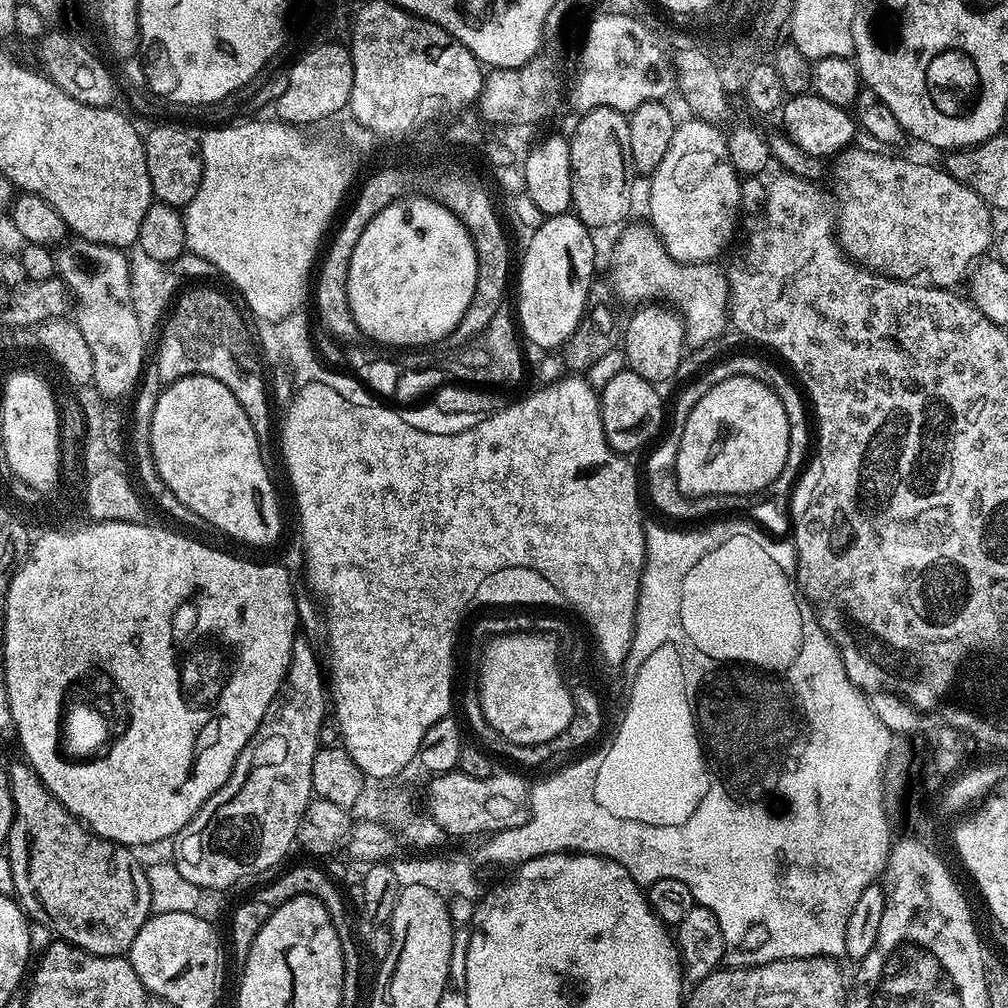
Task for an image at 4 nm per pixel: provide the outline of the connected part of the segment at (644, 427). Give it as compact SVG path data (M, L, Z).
M631 370L622 371L606 383L604 389L598 392L600 398L600 417L608 444L618 453L633 454L643 444L651 445L656 431L666 424L666 408L663 408L664 400L655 383L642 378L637 372Z

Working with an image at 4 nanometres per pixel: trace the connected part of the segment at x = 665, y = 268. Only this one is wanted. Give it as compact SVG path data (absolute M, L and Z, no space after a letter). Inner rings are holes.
M651 227L628 228L619 233L617 265L610 271L610 278L621 301L671 302L684 321L684 339L687 347L700 348L716 340L729 323L728 277L715 267L715 263L682 264L665 250L663 242ZM668 300L673 300L668 301Z

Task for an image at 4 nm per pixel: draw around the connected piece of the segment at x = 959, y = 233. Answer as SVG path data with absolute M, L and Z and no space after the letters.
M856 146L839 153L839 160L842 167L852 168L852 180L845 182L844 205L838 208L838 239L847 255L864 267L896 280L915 281L928 272L927 279L935 287L952 290L964 275L964 279L969 275L973 265L985 255L983 252L993 247L993 209L977 192L955 180L943 167L915 164L912 160L899 160L880 152L859 152Z

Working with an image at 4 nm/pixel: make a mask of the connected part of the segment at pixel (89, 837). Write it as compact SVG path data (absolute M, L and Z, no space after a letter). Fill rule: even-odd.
M17 758L8 764L8 781L10 782L10 790L12 791L12 825L8 831L8 839L6 841L6 857L9 860L10 868L13 870L14 878L14 896L21 908L33 921L36 920L44 928L49 928L52 932L57 932L61 941L74 945L84 952L89 952L95 956L124 956L128 947L134 942L134 938L138 938L138 930L142 930L142 926L148 921L148 917L152 912L150 906L150 882L148 881L148 873L145 865L140 863L133 849L122 845L115 844L109 840L104 840L100 836L96 836L89 832L76 817L64 809L62 802L58 802L53 798L52 793L41 784L36 771L28 765L23 759Z

